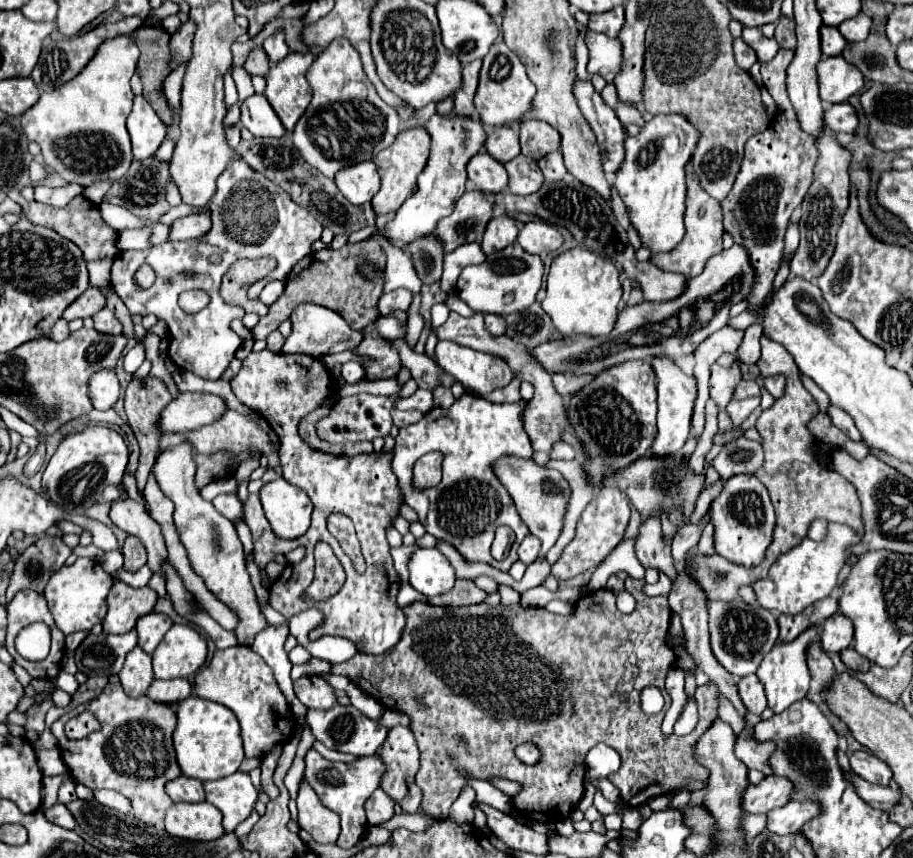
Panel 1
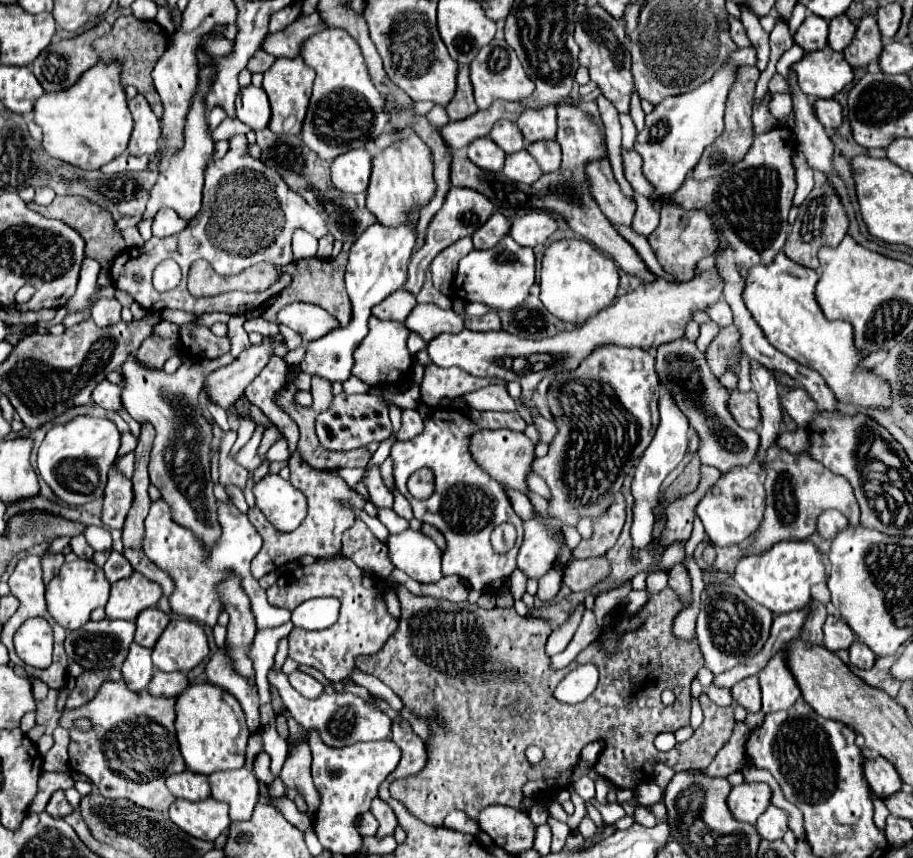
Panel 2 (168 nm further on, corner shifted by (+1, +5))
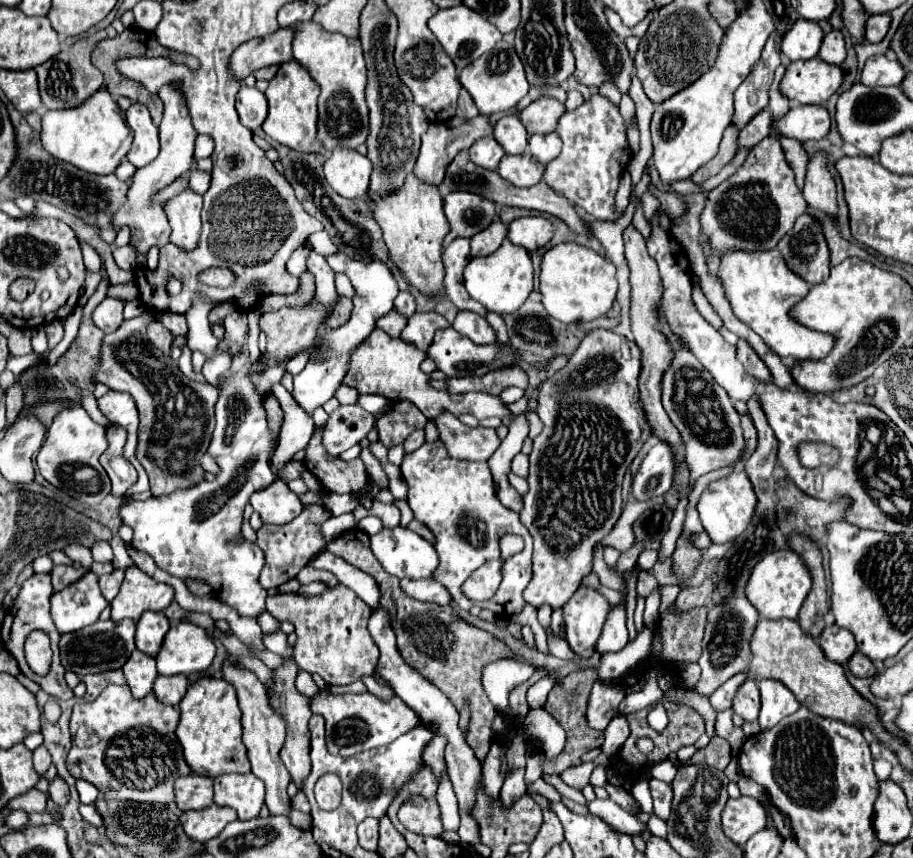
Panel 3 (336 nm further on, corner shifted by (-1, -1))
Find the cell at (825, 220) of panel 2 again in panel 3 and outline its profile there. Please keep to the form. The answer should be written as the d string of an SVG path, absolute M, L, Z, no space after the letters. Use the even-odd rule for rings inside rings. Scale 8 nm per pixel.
M810 213L796 219L792 231L788 231L778 243L784 261L810 285L828 279L830 273L830 249L822 233L822 225Z

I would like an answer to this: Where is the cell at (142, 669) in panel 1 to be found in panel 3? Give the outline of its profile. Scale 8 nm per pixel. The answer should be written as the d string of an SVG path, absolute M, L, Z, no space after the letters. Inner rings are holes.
M136 649L130 655L130 659L126 661L126 665L122 667L122 671L124 671L128 687L130 687L130 691L136 699L146 697L148 693L152 693L152 683L158 675L154 657L150 657L150 655Z

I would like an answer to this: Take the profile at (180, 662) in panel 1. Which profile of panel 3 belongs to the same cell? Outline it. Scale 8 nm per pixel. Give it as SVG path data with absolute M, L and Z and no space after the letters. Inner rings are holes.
M190 621L174 623L156 655L160 675L190 675L210 667L216 647L206 631Z

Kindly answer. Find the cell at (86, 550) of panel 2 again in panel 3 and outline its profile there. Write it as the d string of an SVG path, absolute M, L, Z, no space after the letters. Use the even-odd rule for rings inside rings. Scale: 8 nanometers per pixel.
M70 543L68 547L64 547L64 553L72 559L72 561L80 561L80 565L86 569L90 569L90 565L92 565L92 553L90 553L90 549L88 547L84 547L84 545L78 545L78 543Z

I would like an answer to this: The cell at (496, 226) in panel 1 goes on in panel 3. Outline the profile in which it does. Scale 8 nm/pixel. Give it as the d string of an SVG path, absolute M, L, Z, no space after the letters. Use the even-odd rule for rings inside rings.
M498 219L492 221L490 227L472 237L472 257L486 257L494 253L500 247L500 243L506 239L506 233L508 227L502 221Z

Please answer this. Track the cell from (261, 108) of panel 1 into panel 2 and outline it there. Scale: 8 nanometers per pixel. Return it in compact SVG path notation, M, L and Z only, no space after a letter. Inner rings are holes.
M254 85L242 87L236 101L236 115L242 123L252 127L254 131L266 129L270 121L270 105L266 91Z

